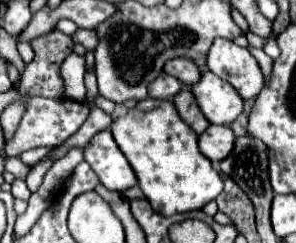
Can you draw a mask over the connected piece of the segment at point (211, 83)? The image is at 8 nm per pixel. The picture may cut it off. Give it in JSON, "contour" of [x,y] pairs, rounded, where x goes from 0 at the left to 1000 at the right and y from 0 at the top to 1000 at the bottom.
{"contour":[[[682,292],[682,325],[649,358],[649,383],[689,481],[723,514],[777,514],[824,457],[824,416],[797,366],[709,292]]]}

